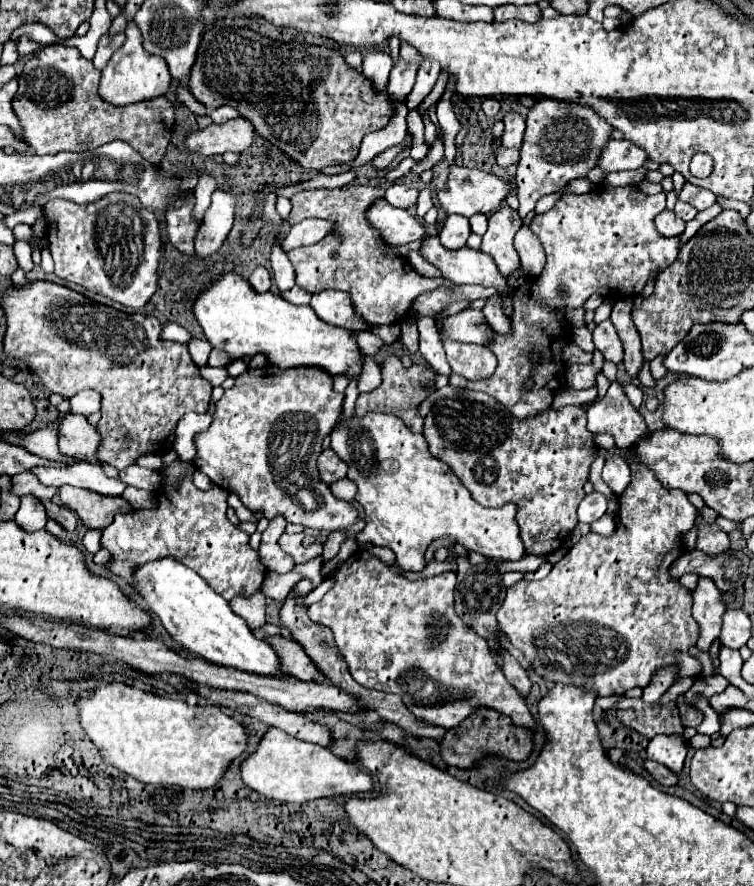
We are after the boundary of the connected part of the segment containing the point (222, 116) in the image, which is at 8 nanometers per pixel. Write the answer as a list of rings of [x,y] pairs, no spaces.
[[[222,105],[222,107],[214,109],[214,111],[210,113],[210,117],[212,117],[214,123],[224,123],[224,121],[228,121],[228,119],[232,119],[232,117],[240,117],[240,113],[238,113],[236,109],[228,107],[228,105]]]

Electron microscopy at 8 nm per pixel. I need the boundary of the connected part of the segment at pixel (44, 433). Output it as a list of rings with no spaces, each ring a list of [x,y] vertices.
[[[60,418],[54,421],[50,427],[44,427],[44,429],[40,429],[40,431],[34,431],[34,433],[28,433],[28,435],[8,433],[8,435],[4,435],[4,439],[8,439],[10,443],[16,443],[16,445],[22,445],[22,447],[26,447],[30,453],[40,455],[40,457],[44,457],[44,459],[50,459],[50,461],[56,461],[56,463],[74,465],[74,463],[76,463],[74,457],[62,455],[62,453],[58,451],[56,431],[58,431],[59,424]]]

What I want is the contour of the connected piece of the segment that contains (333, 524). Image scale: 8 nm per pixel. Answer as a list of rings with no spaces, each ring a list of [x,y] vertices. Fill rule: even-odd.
[[[268,365],[244,371],[236,379],[236,385],[226,389],[222,399],[216,403],[212,425],[194,435],[196,469],[206,473],[214,485],[236,493],[250,511],[264,511],[266,519],[272,519],[280,513],[290,523],[300,523],[320,531],[352,527],[358,521],[358,509],[350,501],[336,499],[330,487],[320,479],[316,467],[316,459],[322,453],[322,441],[336,427],[342,415],[344,393],[336,393],[332,389],[332,381],[334,377],[320,367],[282,369]]]

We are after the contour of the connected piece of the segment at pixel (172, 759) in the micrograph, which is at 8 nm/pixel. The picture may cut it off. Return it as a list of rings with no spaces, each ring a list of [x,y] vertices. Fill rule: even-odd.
[[[120,681],[102,683],[90,697],[80,697],[76,701],[80,725],[92,743],[100,749],[102,759],[108,765],[132,775],[142,783],[166,783],[180,785],[186,789],[208,789],[218,783],[226,767],[246,749],[244,727],[220,711],[216,705],[188,705],[186,701],[170,699],[166,695],[146,693],[138,687],[130,687]]]

